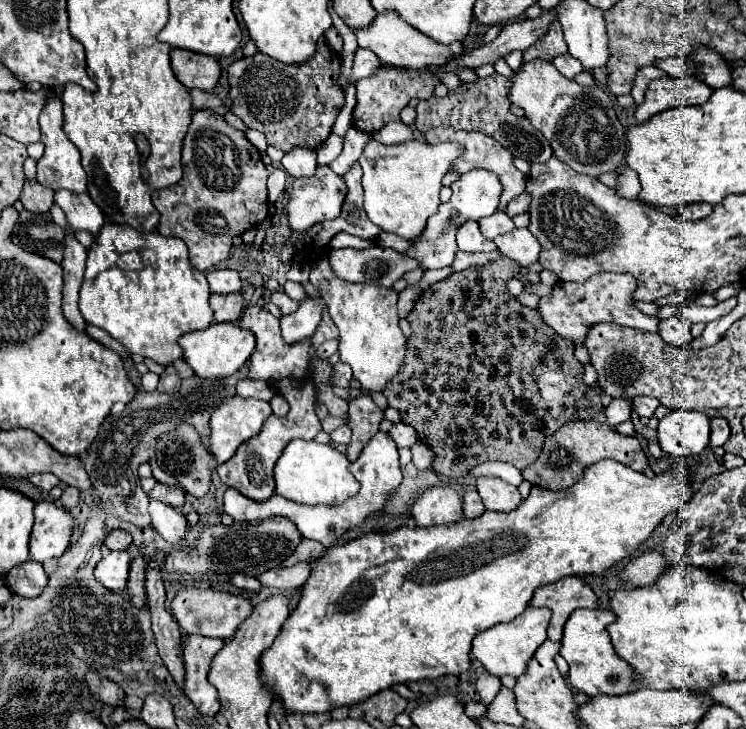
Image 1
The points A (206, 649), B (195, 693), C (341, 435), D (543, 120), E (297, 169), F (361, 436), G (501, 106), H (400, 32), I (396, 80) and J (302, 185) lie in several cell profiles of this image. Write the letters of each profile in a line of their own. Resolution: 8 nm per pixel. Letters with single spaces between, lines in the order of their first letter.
A B
C
D
E
F
G
H
I
J

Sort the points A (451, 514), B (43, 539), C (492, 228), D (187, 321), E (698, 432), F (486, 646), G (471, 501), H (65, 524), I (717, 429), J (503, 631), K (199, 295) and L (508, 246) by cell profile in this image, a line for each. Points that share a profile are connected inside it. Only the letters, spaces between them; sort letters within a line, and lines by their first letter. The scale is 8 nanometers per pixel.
A
B H
C
D K
E
F J
G
I
L

